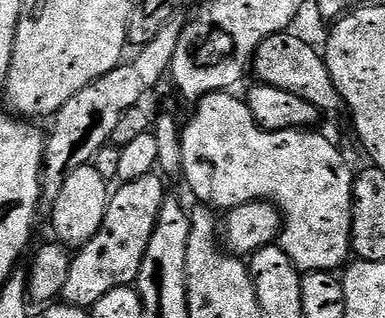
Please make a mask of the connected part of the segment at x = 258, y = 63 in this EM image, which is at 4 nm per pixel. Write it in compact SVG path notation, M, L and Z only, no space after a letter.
M289 30L274 33L270 38L266 38L258 46L254 57L254 72L256 68L256 80L262 84L269 84L278 90L286 90L286 94L294 94L294 98L302 98L302 102L310 102L310 106L316 108L317 113L336 112L339 108L345 107L345 102L338 94L334 86L334 78L330 78L330 70L326 66L323 55L312 44L307 44L300 36L295 36L295 31Z

